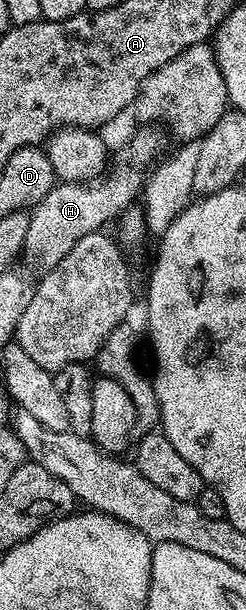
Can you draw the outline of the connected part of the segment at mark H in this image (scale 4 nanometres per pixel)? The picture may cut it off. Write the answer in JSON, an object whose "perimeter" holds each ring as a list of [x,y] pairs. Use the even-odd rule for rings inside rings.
{"perimeter":[[[146,124],[138,129],[142,130],[136,131],[115,154],[113,151],[101,178],[94,178],[91,182],[59,181],[52,192],[48,192],[48,196],[44,196],[44,200],[40,200],[29,211],[24,258],[32,265],[39,266],[39,271],[53,270],[60,260],[64,260],[64,256],[68,256],[68,252],[72,252],[72,248],[76,248],[80,240],[84,240],[84,236],[99,233],[105,227],[102,226],[105,222],[113,223],[141,195],[150,171],[163,157],[162,149],[168,140],[153,125]]]}

